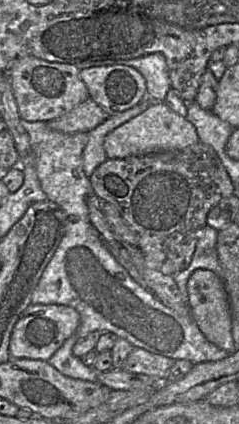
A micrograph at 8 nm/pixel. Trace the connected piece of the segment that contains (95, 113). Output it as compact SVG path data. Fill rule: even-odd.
M91 98L61 117L48 121L50 129L66 134L88 133L110 115Z

